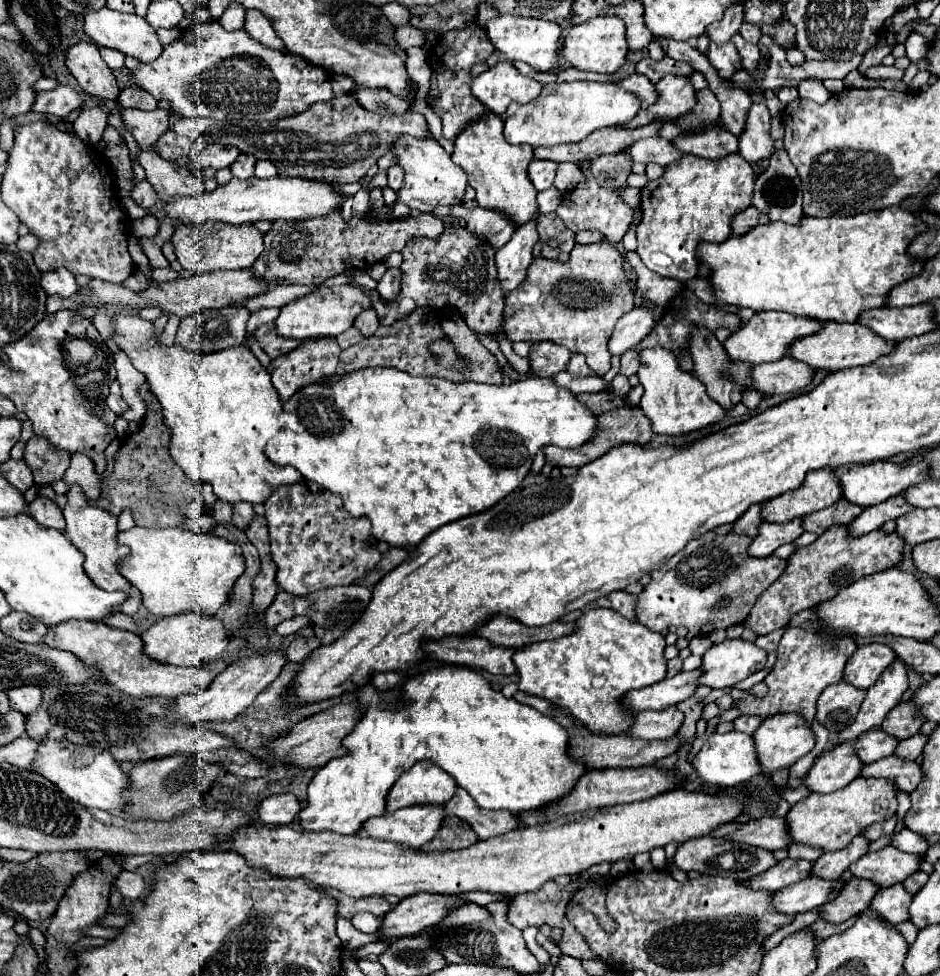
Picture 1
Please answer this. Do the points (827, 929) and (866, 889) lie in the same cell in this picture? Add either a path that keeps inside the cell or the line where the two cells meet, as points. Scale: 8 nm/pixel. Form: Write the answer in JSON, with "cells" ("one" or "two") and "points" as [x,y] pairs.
{"cells":"two","points":[[821,919],[833,925],[839,925],[845,922],[846,920],[849,920],[849,918],[853,916],[860,915]]}

